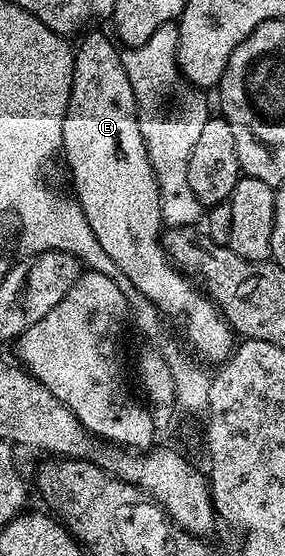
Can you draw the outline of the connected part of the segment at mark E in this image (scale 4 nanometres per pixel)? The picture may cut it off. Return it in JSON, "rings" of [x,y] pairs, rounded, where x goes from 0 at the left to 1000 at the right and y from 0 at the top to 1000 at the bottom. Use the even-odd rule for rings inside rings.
{"rings":[[[302,61],[288,63],[291,77],[260,85],[256,158],[242,165],[242,187],[221,218],[214,277],[235,282],[235,306],[249,311],[249,335],[263,340],[256,354],[298,381],[312,410],[326,410],[326,424],[340,424],[354,446],[368,446],[382,468],[396,468],[396,475],[411,475],[467,504],[474,516],[547,549],[575,574],[604,572],[621,585],[642,586],[660,624],[670,621],[705,642],[730,644],[751,655],[779,655],[811,642],[832,608],[765,550],[656,493],[618,480],[572,446],[565,415],[579,401],[565,388],[558,333],[523,295],[509,252],[495,245],[488,189],[474,185],[467,151],[453,151],[453,137],[439,137],[421,85],[361,61]]]}

